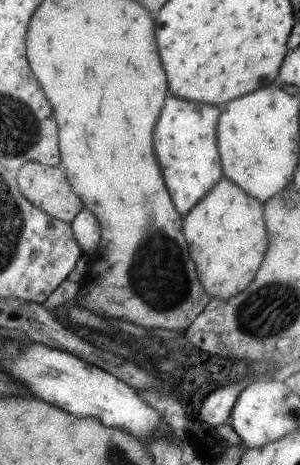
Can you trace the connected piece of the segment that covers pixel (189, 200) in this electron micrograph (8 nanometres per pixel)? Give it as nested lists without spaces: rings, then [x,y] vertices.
[[[168,96],[154,124],[152,142],[156,160],[170,200],[181,215],[188,213],[202,195],[223,177],[217,151],[218,113],[214,105]]]

